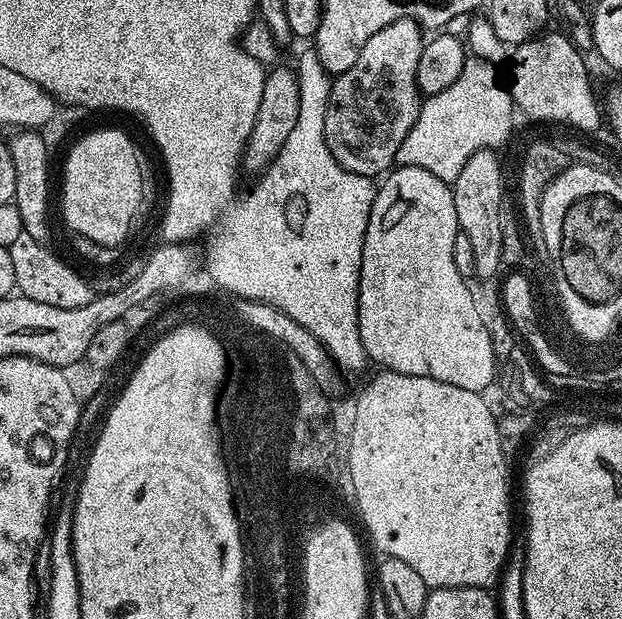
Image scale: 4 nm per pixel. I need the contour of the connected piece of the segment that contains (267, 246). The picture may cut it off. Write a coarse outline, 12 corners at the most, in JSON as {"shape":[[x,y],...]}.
{"shape":[[332,78],[208,246],[208,274],[341,371],[377,183],[326,148]]}

